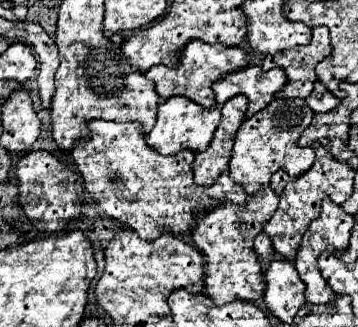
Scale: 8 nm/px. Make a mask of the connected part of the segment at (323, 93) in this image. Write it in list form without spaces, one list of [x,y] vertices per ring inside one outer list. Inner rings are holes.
[[[317,80],[313,92],[305,98],[305,102],[315,114],[321,114],[321,112],[331,112],[333,108],[337,108],[339,98],[335,98],[331,92],[327,92],[327,88]]]

